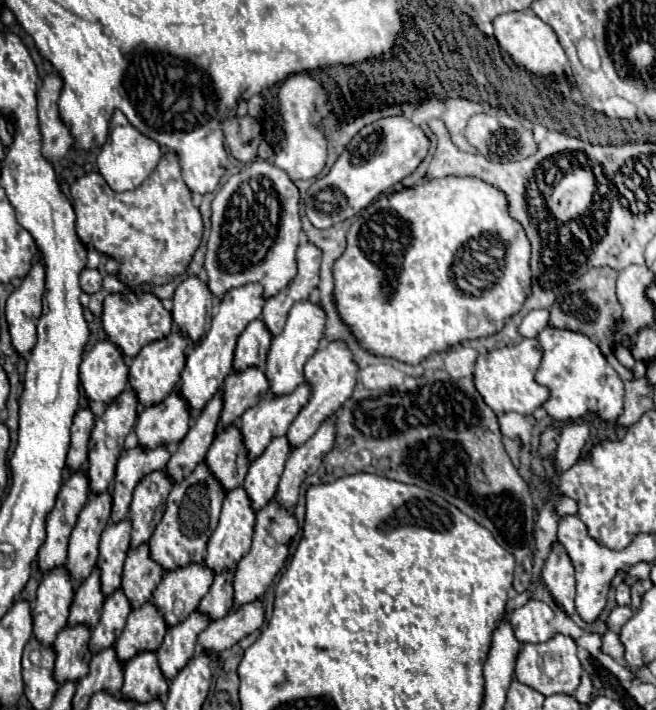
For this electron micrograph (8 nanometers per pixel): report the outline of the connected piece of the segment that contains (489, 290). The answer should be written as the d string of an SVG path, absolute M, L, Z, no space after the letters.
M446 176L440 180L426 180L412 188L404 188L396 194L384 194L378 200L374 200L366 210L362 210L348 230L348 246L340 260L336 260L332 272L336 310L340 312L340 320L344 320L344 324L350 328L352 336L356 336L358 344L374 356L390 356L406 364L420 364L432 352L444 352L446 348L464 340L474 340L500 332L504 322L522 308L526 296L530 294L530 242L522 226L508 216L508 200L502 190L478 178Z

